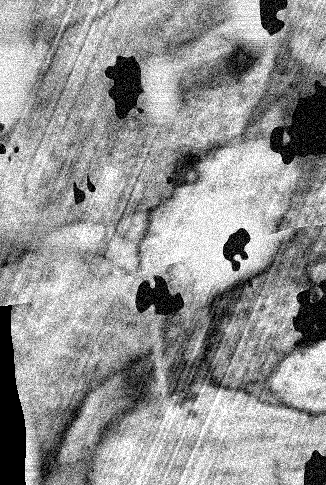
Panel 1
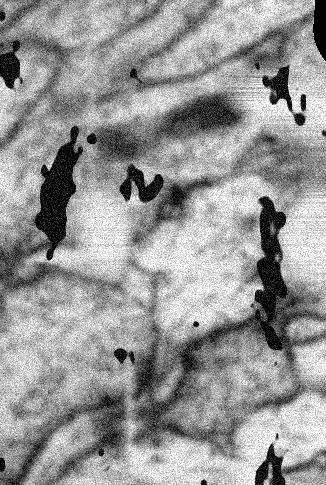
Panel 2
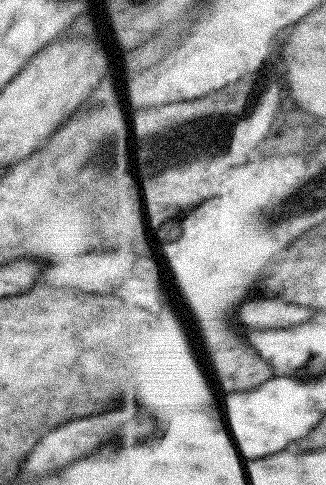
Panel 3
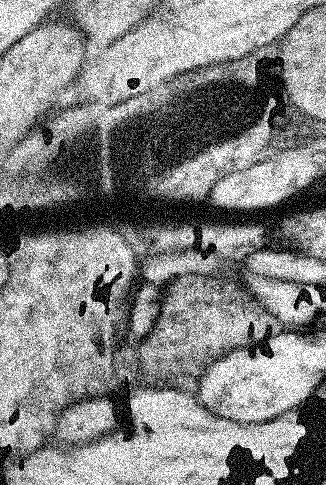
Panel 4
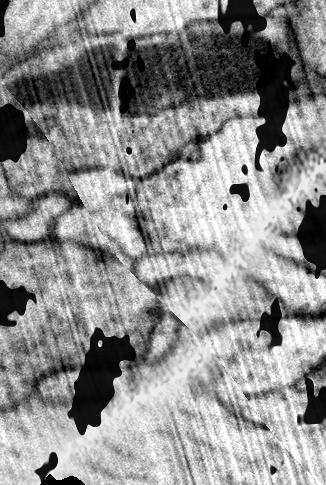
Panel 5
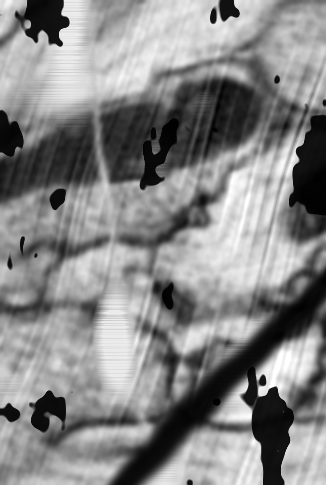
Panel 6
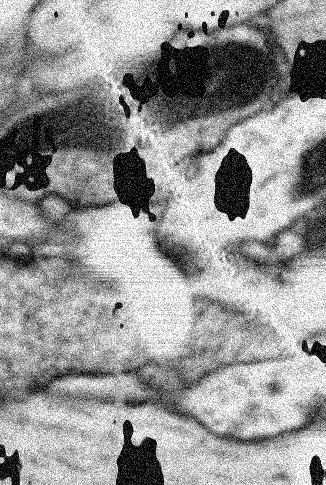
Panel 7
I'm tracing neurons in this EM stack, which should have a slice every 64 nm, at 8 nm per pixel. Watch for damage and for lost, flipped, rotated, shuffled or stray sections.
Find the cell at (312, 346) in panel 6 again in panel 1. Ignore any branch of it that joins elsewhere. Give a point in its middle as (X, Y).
(321, 379)

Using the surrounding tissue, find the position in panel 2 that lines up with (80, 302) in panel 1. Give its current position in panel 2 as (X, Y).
(56, 337)

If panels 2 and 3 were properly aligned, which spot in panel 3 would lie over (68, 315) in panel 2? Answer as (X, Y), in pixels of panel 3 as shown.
(57, 323)

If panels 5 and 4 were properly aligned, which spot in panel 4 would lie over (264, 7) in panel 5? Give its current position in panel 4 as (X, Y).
(241, 50)

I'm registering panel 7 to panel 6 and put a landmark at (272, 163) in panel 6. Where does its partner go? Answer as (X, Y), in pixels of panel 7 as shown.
(277, 125)

